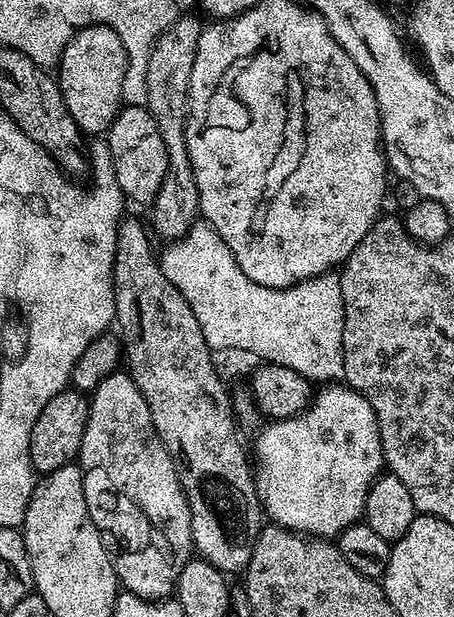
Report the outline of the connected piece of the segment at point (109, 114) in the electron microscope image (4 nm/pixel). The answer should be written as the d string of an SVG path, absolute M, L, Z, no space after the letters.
M89 24L67 42L59 63L59 83L63 102L82 133L108 133L114 118L123 107L121 91L129 65L129 55L113 28L106 24Z

